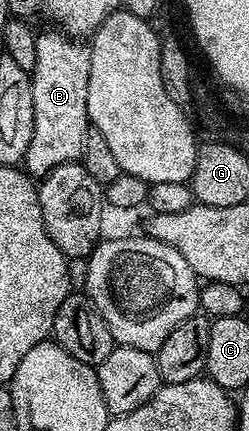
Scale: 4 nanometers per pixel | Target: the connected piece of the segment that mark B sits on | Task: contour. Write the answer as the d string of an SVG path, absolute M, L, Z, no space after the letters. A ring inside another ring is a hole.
M54 31L55 33L39 32L36 36L36 63L30 73L31 89L32 89L32 115L35 123L32 124L31 142L28 144L27 153L24 158L25 172L33 175L35 178L41 179L46 174L52 172L56 167L60 167L69 161L78 161L82 155L82 148L84 147L84 139L86 132L91 129L90 116L88 115L88 75L90 74L90 51L89 48L81 40L75 39L61 31Z

